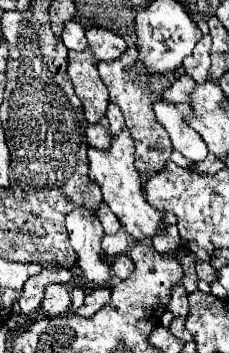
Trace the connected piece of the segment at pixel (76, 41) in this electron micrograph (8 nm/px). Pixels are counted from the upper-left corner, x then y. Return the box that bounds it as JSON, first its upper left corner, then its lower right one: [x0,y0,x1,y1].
[61,21,87,51]

